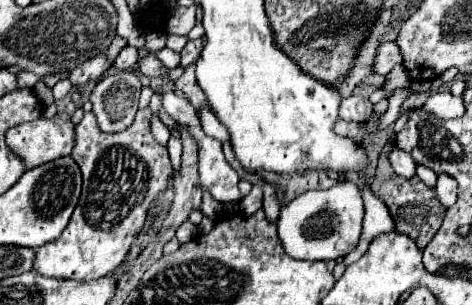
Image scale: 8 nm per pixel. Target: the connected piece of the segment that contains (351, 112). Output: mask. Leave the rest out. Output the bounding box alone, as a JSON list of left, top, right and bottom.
[339,95,373,121]

